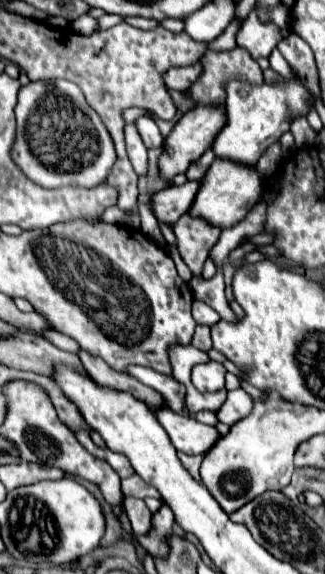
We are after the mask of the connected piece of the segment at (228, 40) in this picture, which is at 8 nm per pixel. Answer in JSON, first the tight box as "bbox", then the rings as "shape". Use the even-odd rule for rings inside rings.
{"bbox":[209,20,241,52],"shape":[[[231,20],[231,24],[225,28],[225,32],[223,32],[217,40],[209,42],[209,50],[223,52],[223,50],[231,50],[231,48],[235,48],[235,46],[237,46],[237,42],[235,42],[235,34],[237,34],[239,26],[241,26],[241,24],[239,24],[237,20]]]}

